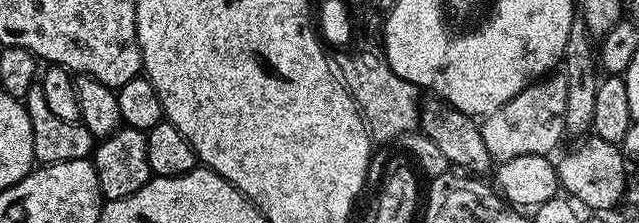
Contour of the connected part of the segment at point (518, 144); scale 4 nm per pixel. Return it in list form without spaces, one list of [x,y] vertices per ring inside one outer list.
[[[553,73],[530,83],[507,105],[495,109],[480,120],[483,145],[494,161],[504,161],[524,155],[549,155],[557,147],[561,135],[566,134],[567,81],[564,74]]]

